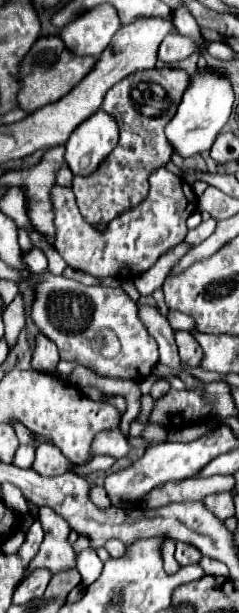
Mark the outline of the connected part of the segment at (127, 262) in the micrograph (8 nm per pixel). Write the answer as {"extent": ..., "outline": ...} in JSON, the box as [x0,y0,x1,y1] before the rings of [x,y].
{"extent":[50,167,198,279],"outline":[[[164,167],[150,173],[150,195],[148,201],[131,209],[124,217],[118,217],[104,231],[82,221],[82,215],[76,205],[72,187],[54,185],[50,191],[52,211],[54,211],[54,247],[62,259],[72,267],[86,271],[94,277],[116,277],[132,279],[138,273],[150,269],[156,259],[170,247],[178,245],[186,237],[186,217],[192,213],[192,207],[198,203],[192,185],[182,177],[166,171]]]}

